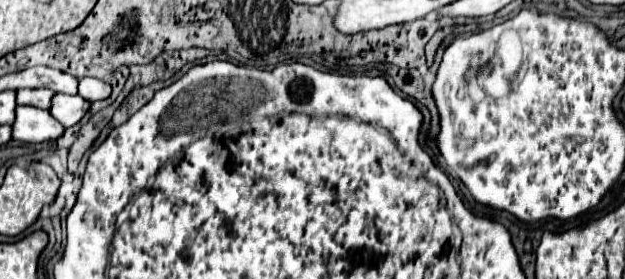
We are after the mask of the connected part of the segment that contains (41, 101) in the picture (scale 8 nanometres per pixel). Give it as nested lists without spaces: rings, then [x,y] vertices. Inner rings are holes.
[[[48,88],[18,90],[18,92],[16,92],[18,104],[22,104],[22,106],[36,106],[36,108],[42,108],[42,110],[48,110],[48,108],[50,108],[52,96],[54,96],[54,92],[48,90]]]

